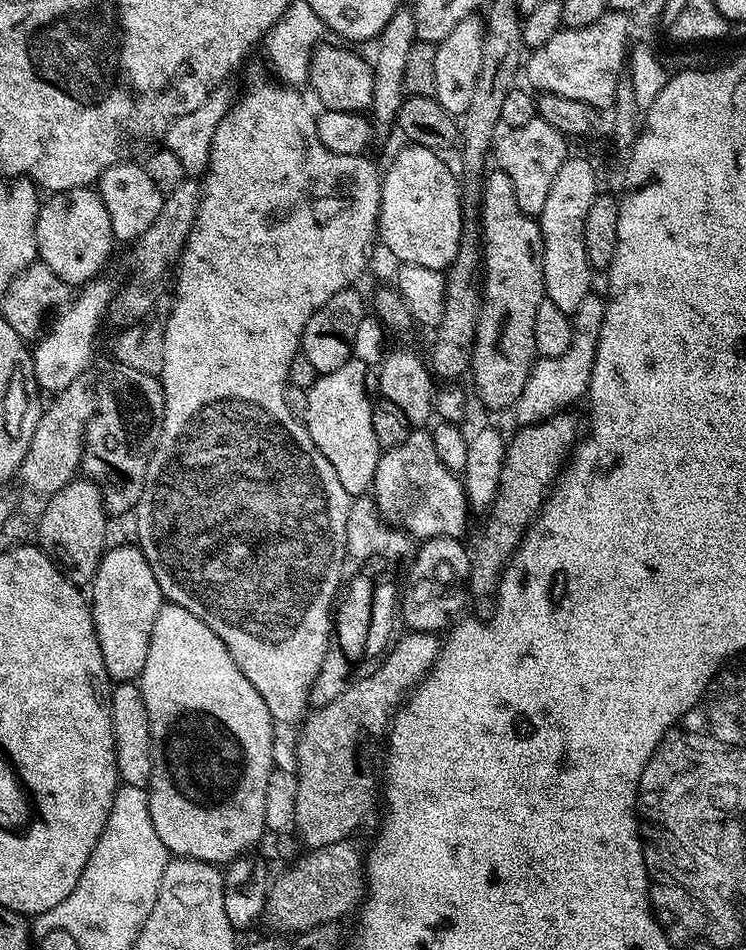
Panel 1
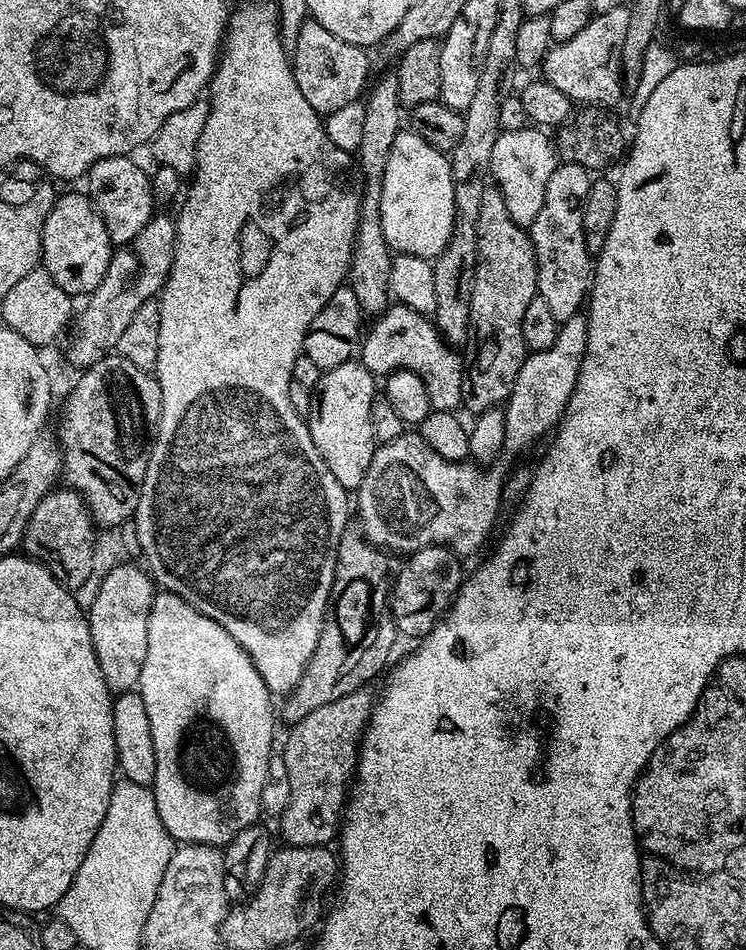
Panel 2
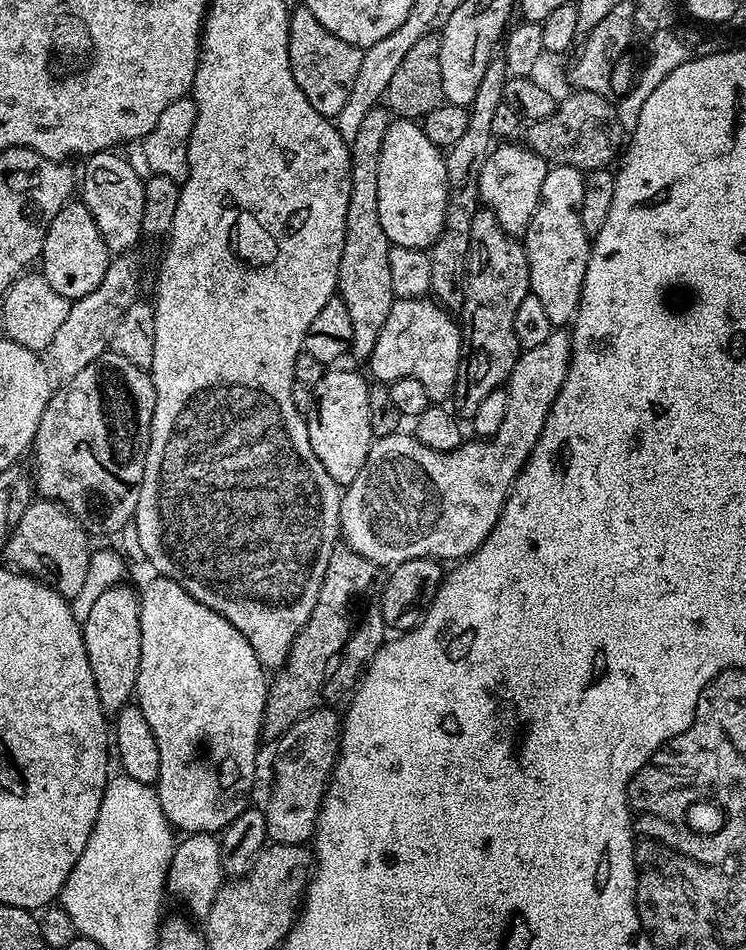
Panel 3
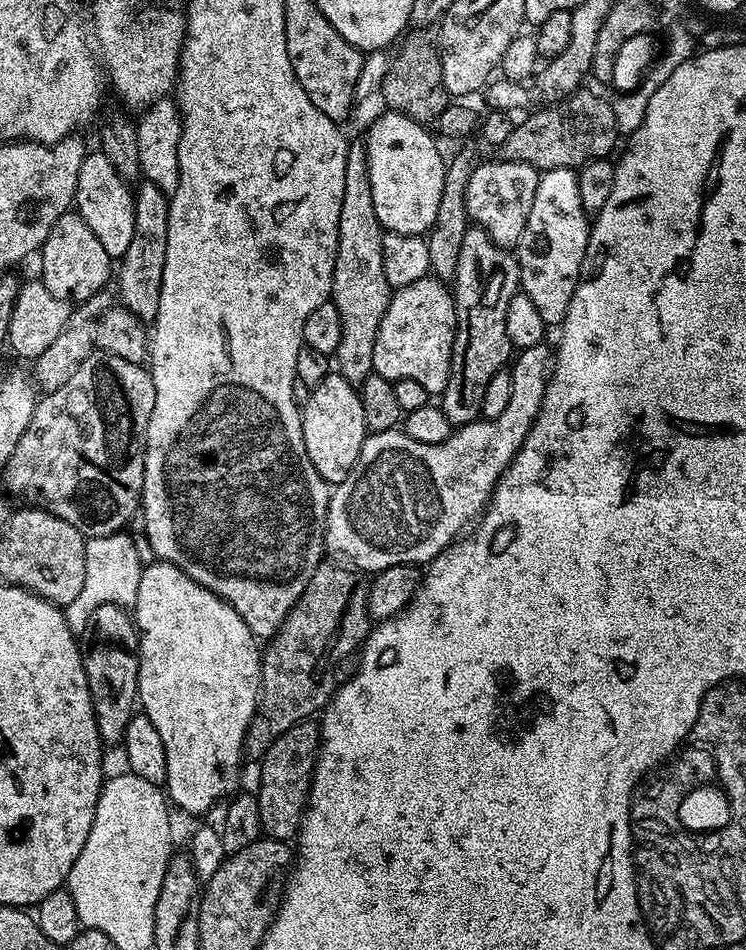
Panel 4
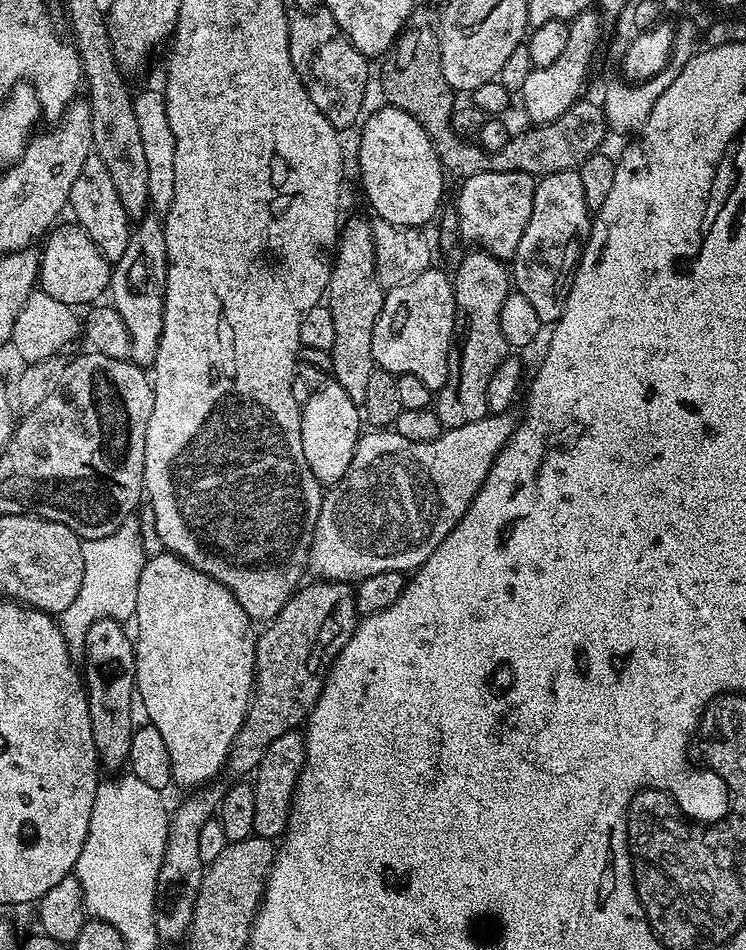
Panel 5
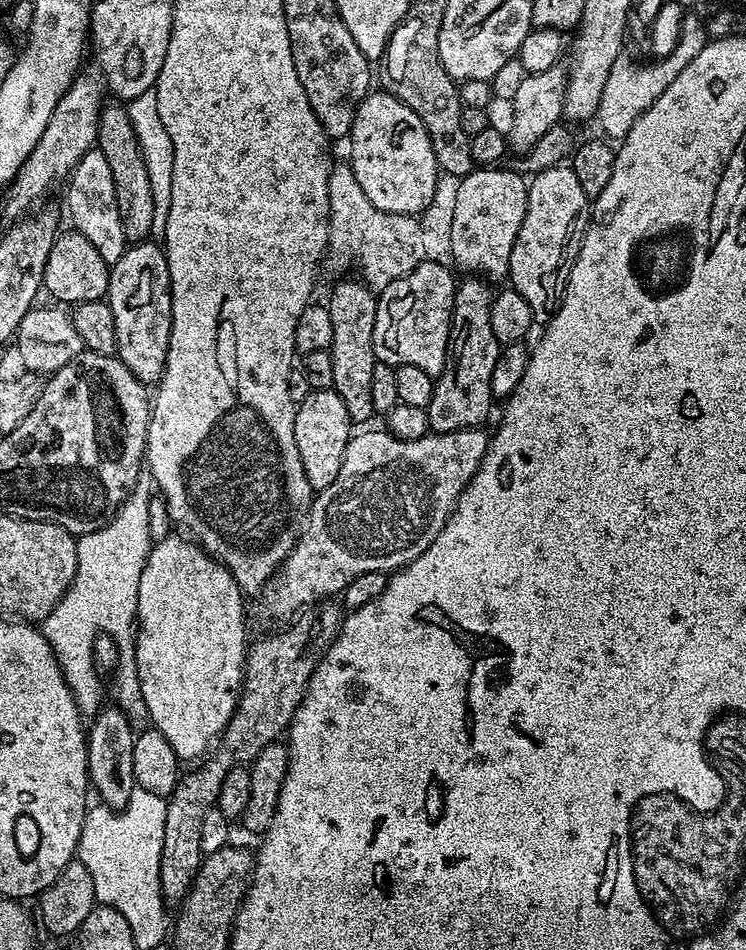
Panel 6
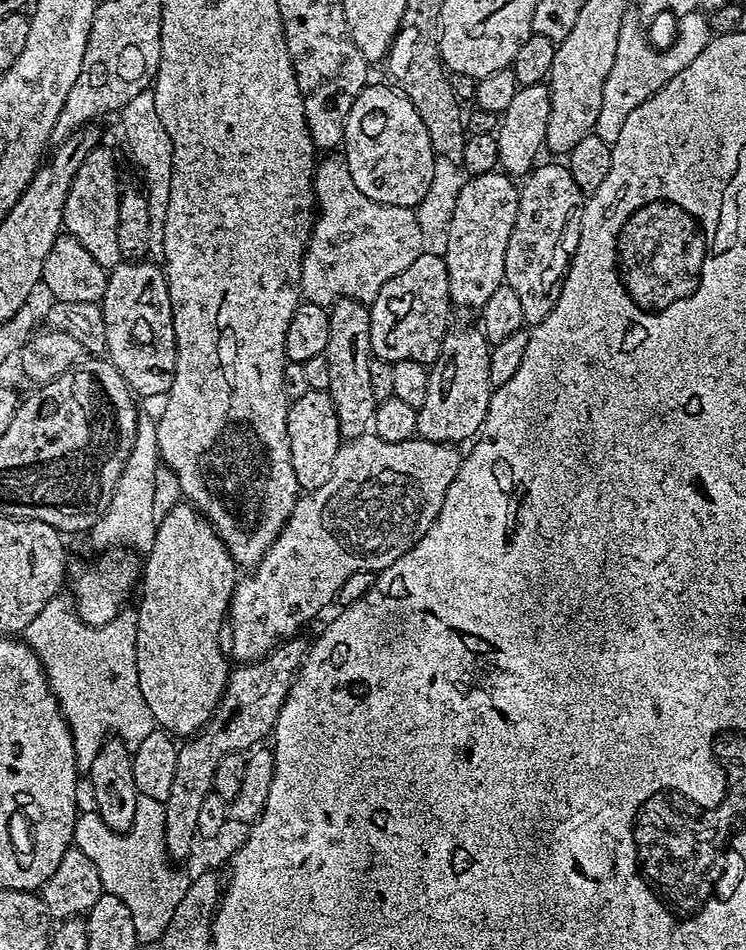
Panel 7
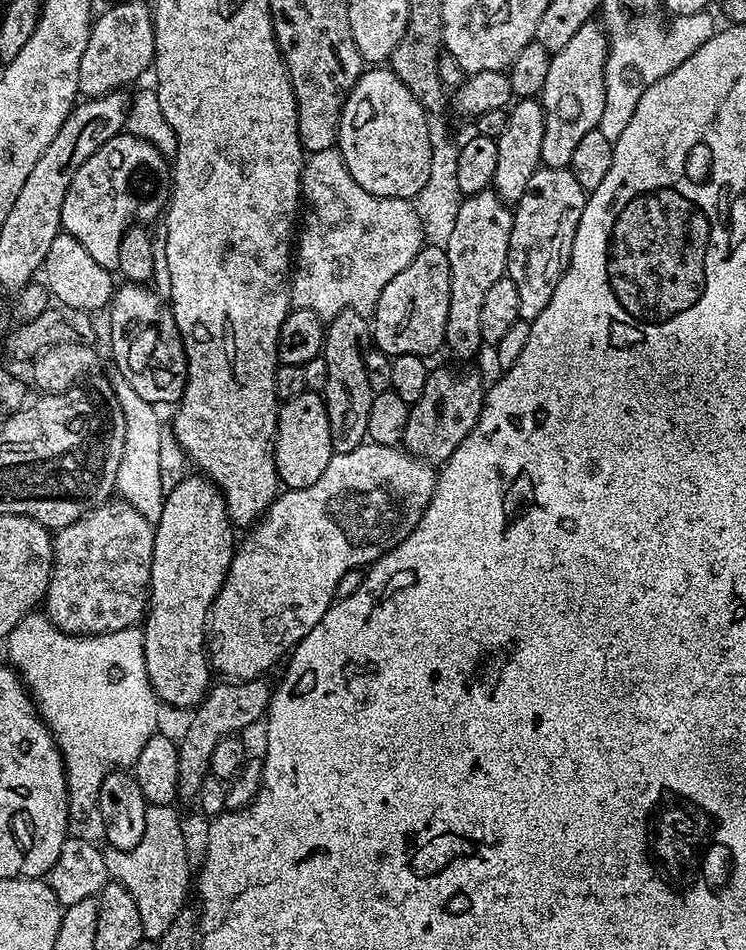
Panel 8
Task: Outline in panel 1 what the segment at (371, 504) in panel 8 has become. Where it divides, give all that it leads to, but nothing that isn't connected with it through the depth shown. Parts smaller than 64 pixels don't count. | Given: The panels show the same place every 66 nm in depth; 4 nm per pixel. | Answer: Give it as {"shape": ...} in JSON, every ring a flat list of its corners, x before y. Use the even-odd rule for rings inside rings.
{"shape":[[590,294,586,298,582,298,582,306,578,306,578,310,571,313,572,341,566,354,562,354,558,358,540,358,533,364,530,378,526,382,526,386,522,386,522,394,514,405,517,425,542,422,556,412,565,411,569,406,572,406,568,404,574,403,575,400,583,401,587,397,606,303,603,295,596,295],[409,431,402,446,394,446,381,455,370,495,389,524,417,541,435,536,460,538,468,528,470,509,461,477,438,458,431,431]]}

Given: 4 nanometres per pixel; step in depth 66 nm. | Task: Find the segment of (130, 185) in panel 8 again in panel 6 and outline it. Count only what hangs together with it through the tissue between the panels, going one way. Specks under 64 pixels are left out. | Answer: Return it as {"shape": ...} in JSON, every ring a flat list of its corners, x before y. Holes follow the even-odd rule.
{"shape":[[93,146,76,163,76,169,66,181,66,187,68,187,68,216,72,219,71,227,82,233,94,245,94,250,98,250,98,254,102,254,102,258,109,266,115,264,116,257,121,256,125,250,125,239,122,222,119,221,118,208,115,206,114,181,110,174,109,163,106,162,106,157,99,148]]}

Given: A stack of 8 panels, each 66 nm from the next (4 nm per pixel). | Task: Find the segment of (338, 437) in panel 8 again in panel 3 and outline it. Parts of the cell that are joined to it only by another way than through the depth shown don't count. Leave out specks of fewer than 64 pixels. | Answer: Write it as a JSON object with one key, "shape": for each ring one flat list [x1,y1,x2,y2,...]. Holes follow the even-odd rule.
{"shape":[[377,106,366,114,358,134,350,141,350,206,346,206,346,238,342,246,342,262,338,266,338,295,346,302,346,310,350,313,350,323,354,326,351,355,357,356,360,362,367,361,374,350,374,342,378,342,378,334,386,322,392,309,394,293,392,291,392,273,394,261,390,255,390,245,386,238,386,230,382,230,382,218,378,218,378,158,382,150,382,138,386,138,386,130,390,123,390,112,387,107]]}

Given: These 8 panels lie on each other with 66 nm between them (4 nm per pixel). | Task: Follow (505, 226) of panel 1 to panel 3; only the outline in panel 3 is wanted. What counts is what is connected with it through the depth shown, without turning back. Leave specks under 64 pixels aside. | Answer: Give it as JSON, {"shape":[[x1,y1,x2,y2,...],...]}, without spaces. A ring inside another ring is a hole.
{"shape":[[487,210,477,211,470,226,470,254,466,262,466,282,464,283,464,301,458,313,460,323,460,365,458,382,454,393,454,408,461,417,470,418,478,405,496,388,501,387,512,375,514,362,522,351,518,338,514,334,514,310,522,303,522,298,530,294,530,270,524,253,523,243,515,236,509,236,506,230]]}

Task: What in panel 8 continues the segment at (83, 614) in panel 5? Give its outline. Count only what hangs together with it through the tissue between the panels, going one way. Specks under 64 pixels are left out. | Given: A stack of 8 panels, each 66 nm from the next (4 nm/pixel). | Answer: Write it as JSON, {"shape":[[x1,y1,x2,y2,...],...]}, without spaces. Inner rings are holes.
{"shape":[[113,371,111,375,110,383,118,398,118,406,122,406,122,418,126,418,126,442,122,446,122,462,118,462,115,491,119,499,133,504,147,520,155,522,162,518,166,495,164,472,160,469,164,464,166,428,160,425,157,405,146,402,146,398,138,395,120,372],[32,612,6,638,7,663,15,668,24,687,28,689,44,725,52,732,64,759,64,773,68,783,68,814,73,821,97,811,99,790,106,776,117,770,128,770,135,765,142,746,157,735,160,724,161,701,150,686,144,657,144,629,137,626,107,632,97,636,71,636,54,626,47,615]]}

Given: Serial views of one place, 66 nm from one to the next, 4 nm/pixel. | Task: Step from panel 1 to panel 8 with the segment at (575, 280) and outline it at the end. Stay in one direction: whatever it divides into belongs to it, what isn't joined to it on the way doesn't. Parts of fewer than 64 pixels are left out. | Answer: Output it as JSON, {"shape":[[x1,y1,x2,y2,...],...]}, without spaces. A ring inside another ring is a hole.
{"shape":[[542,166,534,178,530,178,526,194,522,194,520,201,514,205,506,275,518,289,521,320,531,322,538,318,554,295,554,286,558,286,572,256,574,234,582,218,585,199,585,190,578,186,578,178,574,178,572,171]]}

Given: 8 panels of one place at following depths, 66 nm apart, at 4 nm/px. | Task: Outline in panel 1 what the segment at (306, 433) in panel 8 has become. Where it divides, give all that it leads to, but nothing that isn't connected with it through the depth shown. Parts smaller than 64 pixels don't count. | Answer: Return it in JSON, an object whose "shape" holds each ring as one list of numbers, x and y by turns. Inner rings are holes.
{"shape":[[355,358,347,360,338,370,317,375,312,388,307,389,308,409,302,412,302,423,318,450,334,466,338,482,353,498,365,495,374,482,382,450,378,438,374,438,374,426,370,423,373,397,368,397,368,372,370,365]]}

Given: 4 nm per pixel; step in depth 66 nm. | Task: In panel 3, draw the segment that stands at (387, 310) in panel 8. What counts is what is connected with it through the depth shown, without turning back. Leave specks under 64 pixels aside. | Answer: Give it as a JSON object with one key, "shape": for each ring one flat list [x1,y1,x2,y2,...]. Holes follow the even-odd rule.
{"shape":[[423,295,393,299,390,314,378,334,378,342,374,342,374,350,366,361,366,367,376,375,373,377,380,382,394,380,419,382,426,390,429,401,433,405,440,406,453,399,458,382,459,365,460,324,454,319,453,313,436,303,435,299,425,298]]}

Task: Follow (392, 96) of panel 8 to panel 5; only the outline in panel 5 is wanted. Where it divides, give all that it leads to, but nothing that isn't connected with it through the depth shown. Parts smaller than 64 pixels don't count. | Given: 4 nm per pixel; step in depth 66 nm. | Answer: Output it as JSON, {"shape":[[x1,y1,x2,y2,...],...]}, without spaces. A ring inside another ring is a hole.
{"shape":[[383,106,368,121,363,121,364,129,360,132,360,184,364,187,364,196,368,199,368,204,377,212,379,219,385,224,393,224,394,226,402,226,403,228,420,228,428,219,435,217,441,211,440,199,444,196,444,180,446,181,446,173,440,166,440,159,434,150,434,146,430,142,430,138,426,134,426,130,414,118,410,118,410,114,406,114,402,110,391,106]]}

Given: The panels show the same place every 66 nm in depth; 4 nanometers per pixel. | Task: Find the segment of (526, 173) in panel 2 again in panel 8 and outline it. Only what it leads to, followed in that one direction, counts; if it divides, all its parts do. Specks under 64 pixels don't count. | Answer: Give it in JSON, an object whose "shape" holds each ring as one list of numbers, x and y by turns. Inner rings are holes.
{"shape":[[485,190,473,196,464,196,458,206,454,230,446,241,450,262,450,314,446,322,444,342,460,360,472,360,484,344,482,338,482,305,494,282,508,270,510,230,513,209,504,203,495,190]]}

